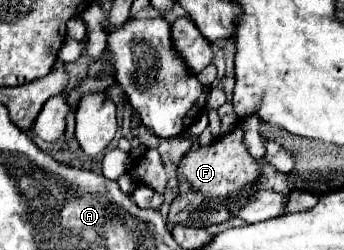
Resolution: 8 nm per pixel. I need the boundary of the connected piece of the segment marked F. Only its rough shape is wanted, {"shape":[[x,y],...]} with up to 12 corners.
{"shape":[[235,126],[193,148],[177,170],[169,230],[231,218],[229,200],[255,184],[261,162]]}

